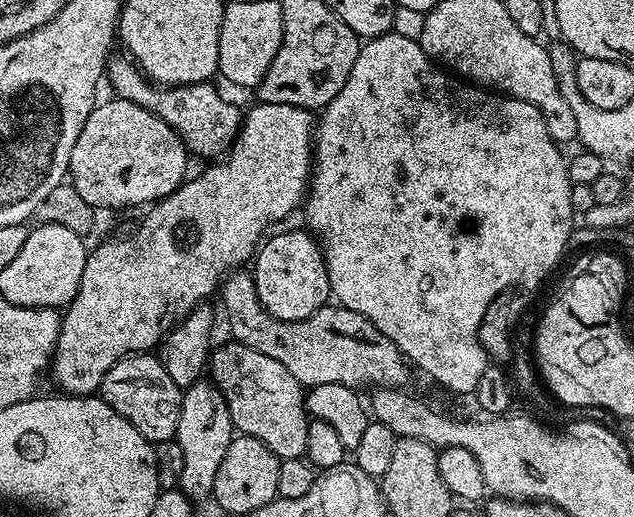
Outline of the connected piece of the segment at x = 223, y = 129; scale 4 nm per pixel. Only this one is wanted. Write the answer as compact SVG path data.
M109 58L106 68L106 83L113 87L115 98L132 101L142 109L158 116L176 131L193 156L201 155L204 161L216 161L228 154L240 132L242 111L228 99L220 96L220 91L211 82L192 83L189 87L165 87L157 85L136 66L131 58Z

